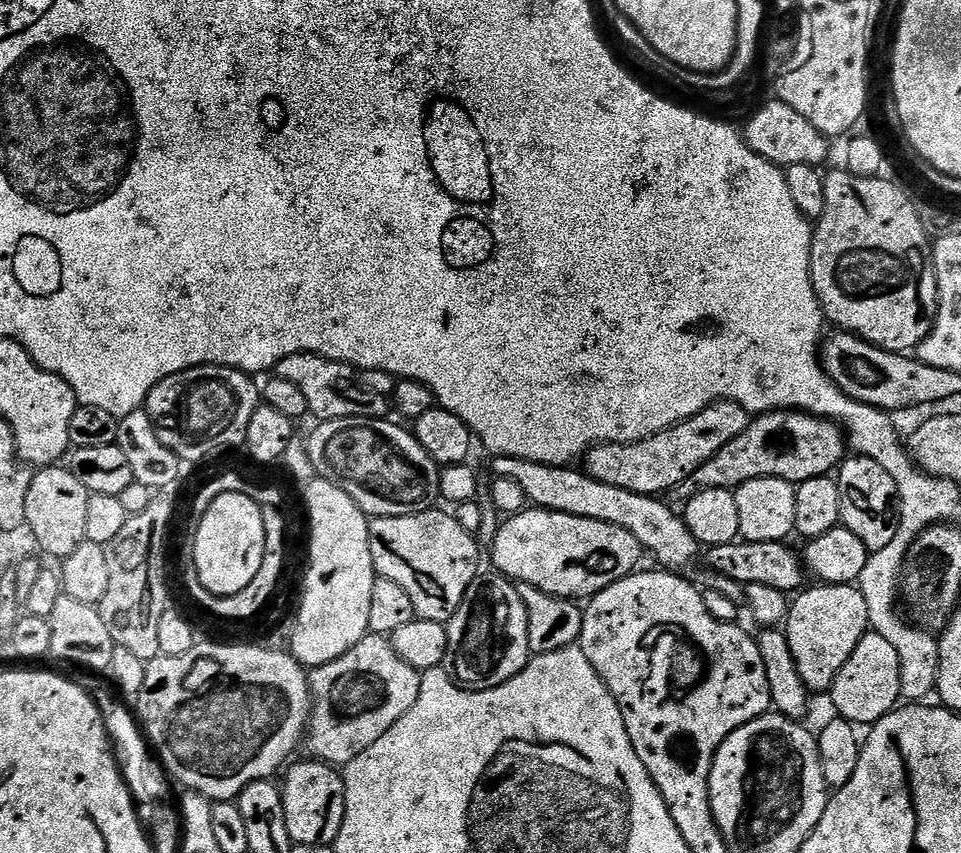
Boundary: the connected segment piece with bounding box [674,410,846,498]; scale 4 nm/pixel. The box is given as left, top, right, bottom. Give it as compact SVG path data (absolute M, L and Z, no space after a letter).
M781 410L759 413L749 423L748 428L734 438L710 462L686 478L676 489L681 498L693 496L701 488L740 488L754 478L782 478L798 485L810 478L829 475L839 469L846 456L846 433L835 420L825 420L822 416L810 416L806 412Z

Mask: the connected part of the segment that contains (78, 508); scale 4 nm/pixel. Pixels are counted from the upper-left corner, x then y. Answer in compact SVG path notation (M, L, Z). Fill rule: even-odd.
M44 466L33 475L30 490L26 490L27 531L32 531L36 544L48 556L57 556L62 562L86 540L86 514L90 493L78 478L64 466Z

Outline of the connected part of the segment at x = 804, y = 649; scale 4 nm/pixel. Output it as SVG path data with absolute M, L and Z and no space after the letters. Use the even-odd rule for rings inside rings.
M825 583L816 587L820 588L805 587L791 601L786 621L788 641L798 662L798 674L802 674L802 682L812 694L827 693L831 689L842 666L850 662L854 646L858 646L870 630L866 598L862 598L859 587Z

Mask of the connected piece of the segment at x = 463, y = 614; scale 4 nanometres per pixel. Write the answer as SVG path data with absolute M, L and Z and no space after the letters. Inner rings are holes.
M480 574L470 582L462 606L458 606L446 625L451 671L469 690L502 686L518 675L530 659L528 619L520 589L507 576L491 575Z

